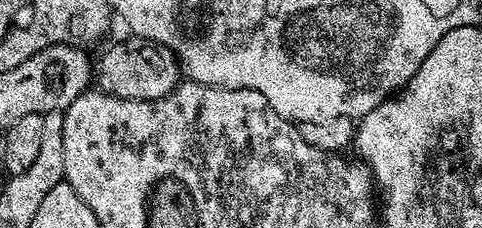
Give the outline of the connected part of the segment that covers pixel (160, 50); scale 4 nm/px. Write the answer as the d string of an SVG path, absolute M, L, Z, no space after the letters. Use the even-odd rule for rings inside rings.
M132 37L131 42L115 42L103 55L97 58L97 86L104 94L129 100L153 100L164 98L181 82L181 67L172 50L159 46L156 42L146 42L144 38Z

